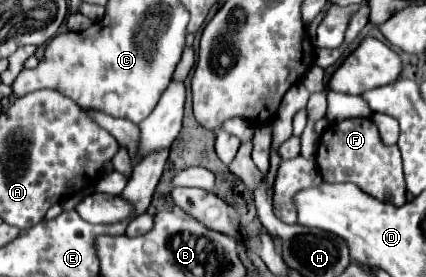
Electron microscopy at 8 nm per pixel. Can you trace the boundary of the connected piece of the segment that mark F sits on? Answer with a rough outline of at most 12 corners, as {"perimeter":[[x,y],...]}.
{"perimeter":[[372,119],[324,129],[318,169],[396,207],[406,203],[398,145]]}

